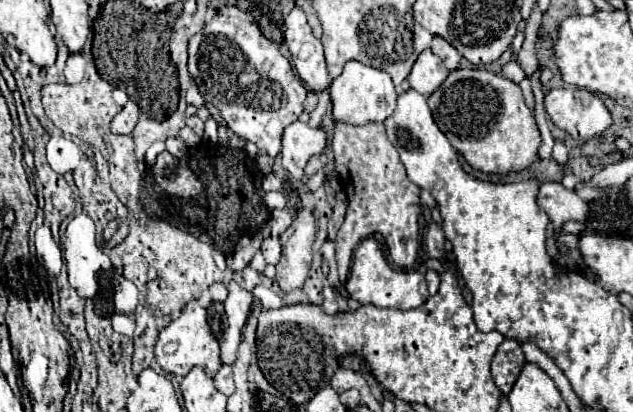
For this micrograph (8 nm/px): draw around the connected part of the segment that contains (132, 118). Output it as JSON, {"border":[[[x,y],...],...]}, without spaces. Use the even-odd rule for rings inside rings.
{"border":[[[128,101],[128,103],[124,105],[124,109],[112,119],[110,129],[112,129],[114,133],[120,133],[120,135],[130,135],[132,129],[136,127],[136,123],[138,123],[138,117],[140,117],[138,105],[136,105],[134,101]]]}

